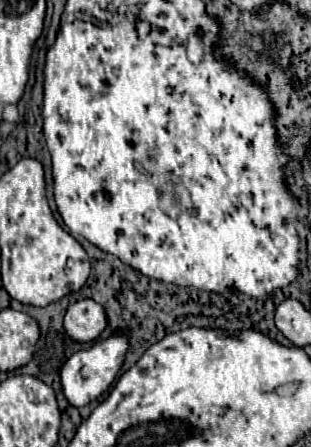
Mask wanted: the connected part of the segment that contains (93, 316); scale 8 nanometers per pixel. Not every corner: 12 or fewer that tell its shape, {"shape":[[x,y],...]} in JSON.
{"shape":[[91,298],[67,308],[63,326],[77,342],[93,342],[107,326]]}

